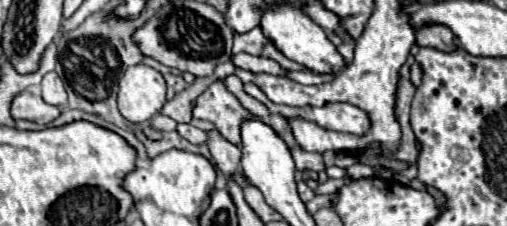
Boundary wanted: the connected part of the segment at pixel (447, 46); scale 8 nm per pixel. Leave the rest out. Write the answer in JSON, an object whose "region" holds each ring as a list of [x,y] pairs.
{"region":[[[432,25],[428,29],[420,29],[420,33],[416,33],[416,45],[432,47],[432,49],[438,49],[444,53],[456,51],[456,41],[454,41],[452,33],[448,33],[448,29],[444,29],[444,25]]]}

